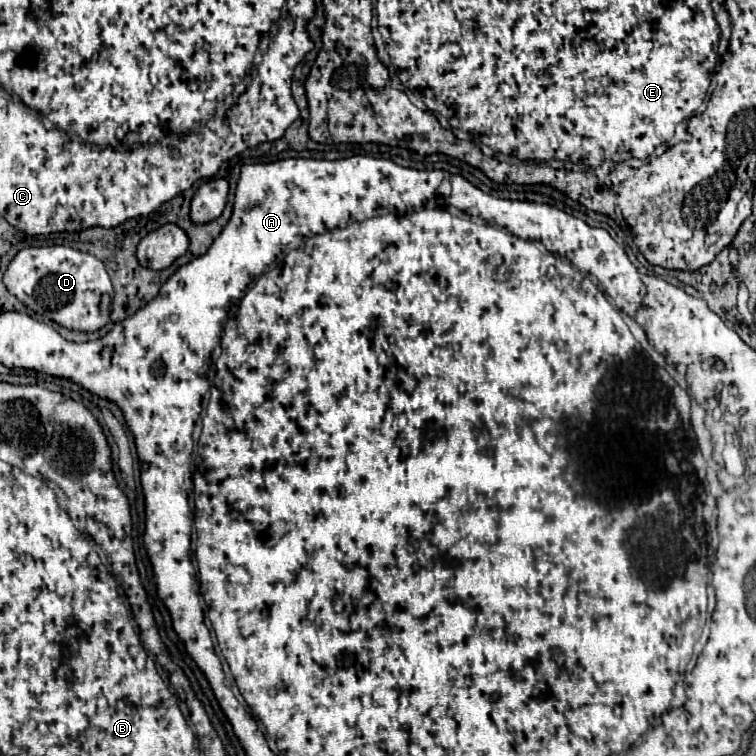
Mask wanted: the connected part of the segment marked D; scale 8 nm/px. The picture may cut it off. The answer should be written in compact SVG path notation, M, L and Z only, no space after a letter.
M42 246L20 250L4 272L4 284L10 294L24 302L36 314L58 322L68 330L94 332L110 318L112 282L106 266L92 254L68 246Z

